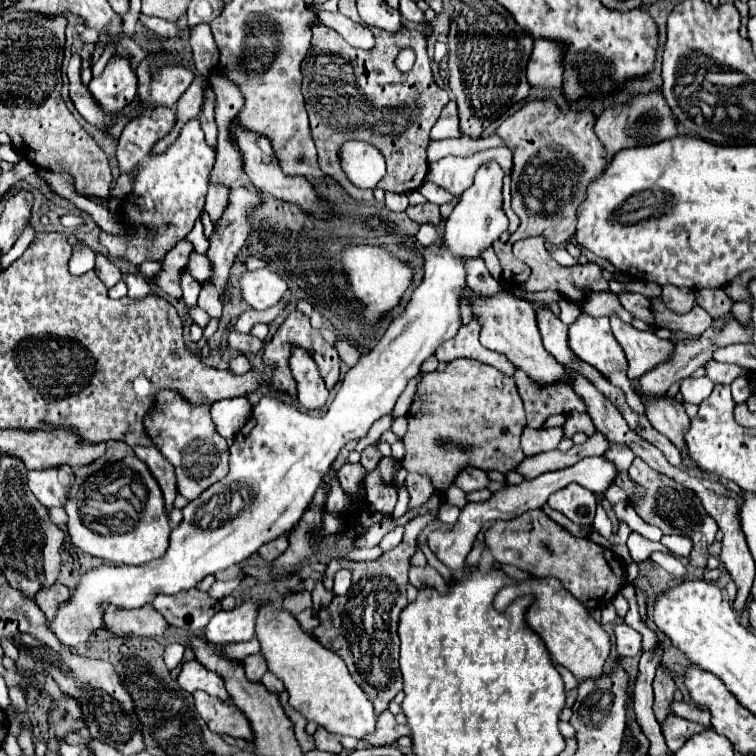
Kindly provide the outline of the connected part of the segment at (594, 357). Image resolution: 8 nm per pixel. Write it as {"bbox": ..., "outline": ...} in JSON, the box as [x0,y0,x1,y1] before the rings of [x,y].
{"bbox":[569,313,645,414],"outline":[[[585,313],[579,315],[579,319],[569,327],[569,347],[571,351],[585,363],[593,365],[603,377],[607,377],[613,385],[617,385],[619,389],[625,391],[626,401],[628,405],[639,414],[645,413],[645,407],[640,400],[637,393],[633,393],[633,387],[631,387],[631,381],[627,379],[627,357],[625,357],[625,351],[623,347],[617,343],[613,331],[611,331],[611,325],[609,325],[609,319],[607,317],[585,317]]]}

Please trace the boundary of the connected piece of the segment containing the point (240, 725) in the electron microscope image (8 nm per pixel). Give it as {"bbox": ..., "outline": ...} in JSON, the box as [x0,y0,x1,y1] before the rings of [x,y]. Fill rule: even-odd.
{"bbox":[195,693,253,745],"outline":[[[195,693],[195,707],[197,713],[203,717],[203,721],[209,725],[211,731],[217,735],[231,735],[237,739],[245,739],[249,745],[253,745],[253,729],[249,725],[249,719],[243,715],[239,707],[235,707],[231,701],[223,701],[219,697],[211,697],[207,693]]]}

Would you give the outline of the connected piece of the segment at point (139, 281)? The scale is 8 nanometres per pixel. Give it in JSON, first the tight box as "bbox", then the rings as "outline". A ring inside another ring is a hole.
{"bbox":[123,273,153,299],"outline":[[[123,273],[123,281],[129,287],[129,297],[131,299],[145,299],[147,295],[153,295],[153,289],[149,287],[149,283],[135,273]]]}

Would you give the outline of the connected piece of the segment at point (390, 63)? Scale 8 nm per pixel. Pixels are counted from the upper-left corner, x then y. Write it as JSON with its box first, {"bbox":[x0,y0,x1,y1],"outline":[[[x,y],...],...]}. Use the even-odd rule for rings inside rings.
{"bbox":[301,21,449,201],"outline":[[[315,21],[311,25],[311,47],[301,65],[301,93],[305,97],[311,135],[319,153],[319,167],[357,201],[373,199],[373,189],[361,191],[345,177],[339,165],[341,143],[349,139],[361,139],[377,145],[383,151],[387,173],[377,183],[377,189],[393,193],[415,191],[423,185],[429,171],[429,131],[449,101],[447,91],[437,87],[433,81],[427,41],[421,31],[409,27],[401,27],[397,33],[389,33],[377,27],[371,27],[371,31],[377,37],[377,45],[369,51],[363,51],[351,47],[345,39],[341,39],[337,31]],[[405,47],[417,53],[417,61],[409,73],[401,73],[395,67],[395,57]]]}

